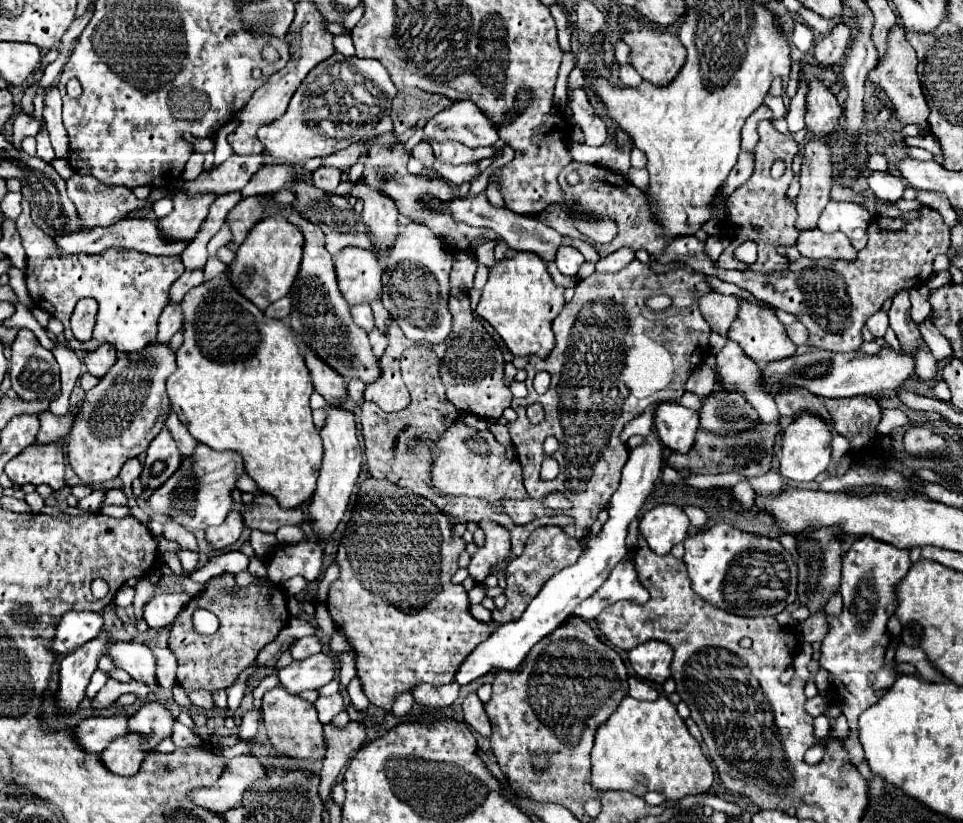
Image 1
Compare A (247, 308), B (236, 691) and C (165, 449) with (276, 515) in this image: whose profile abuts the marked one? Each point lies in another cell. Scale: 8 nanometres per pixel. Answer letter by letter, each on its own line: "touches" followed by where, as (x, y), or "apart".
A: touches (278, 502)
B: apart
C: apart

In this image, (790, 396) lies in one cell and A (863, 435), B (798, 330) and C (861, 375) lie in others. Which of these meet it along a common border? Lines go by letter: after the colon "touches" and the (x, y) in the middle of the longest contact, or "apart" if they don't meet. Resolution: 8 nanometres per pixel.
A: touches (827, 410)
B: apart
C: touches (801, 387)

